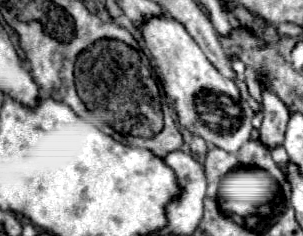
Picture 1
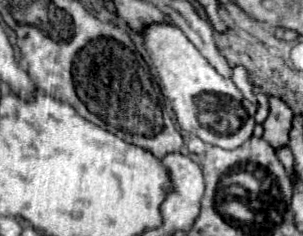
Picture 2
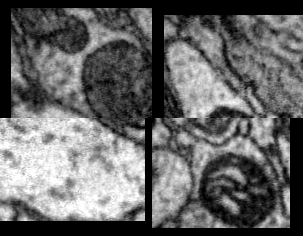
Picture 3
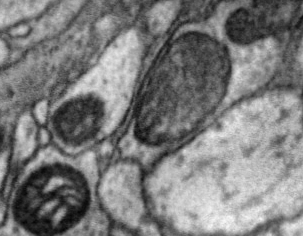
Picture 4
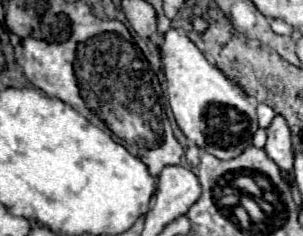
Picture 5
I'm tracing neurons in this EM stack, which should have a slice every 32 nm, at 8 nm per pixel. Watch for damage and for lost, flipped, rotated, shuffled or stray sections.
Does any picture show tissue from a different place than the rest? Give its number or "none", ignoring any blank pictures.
none

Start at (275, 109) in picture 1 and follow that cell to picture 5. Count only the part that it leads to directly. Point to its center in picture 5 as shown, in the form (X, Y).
(278, 145)

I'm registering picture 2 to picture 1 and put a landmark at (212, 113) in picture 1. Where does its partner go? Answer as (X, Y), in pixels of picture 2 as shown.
(211, 112)

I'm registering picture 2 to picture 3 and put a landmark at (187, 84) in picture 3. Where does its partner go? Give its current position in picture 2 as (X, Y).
(173, 70)

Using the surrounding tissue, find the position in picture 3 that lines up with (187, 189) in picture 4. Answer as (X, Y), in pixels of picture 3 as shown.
(108, 174)

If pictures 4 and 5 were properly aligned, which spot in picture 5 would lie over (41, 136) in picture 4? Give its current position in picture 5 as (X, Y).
(261, 136)

